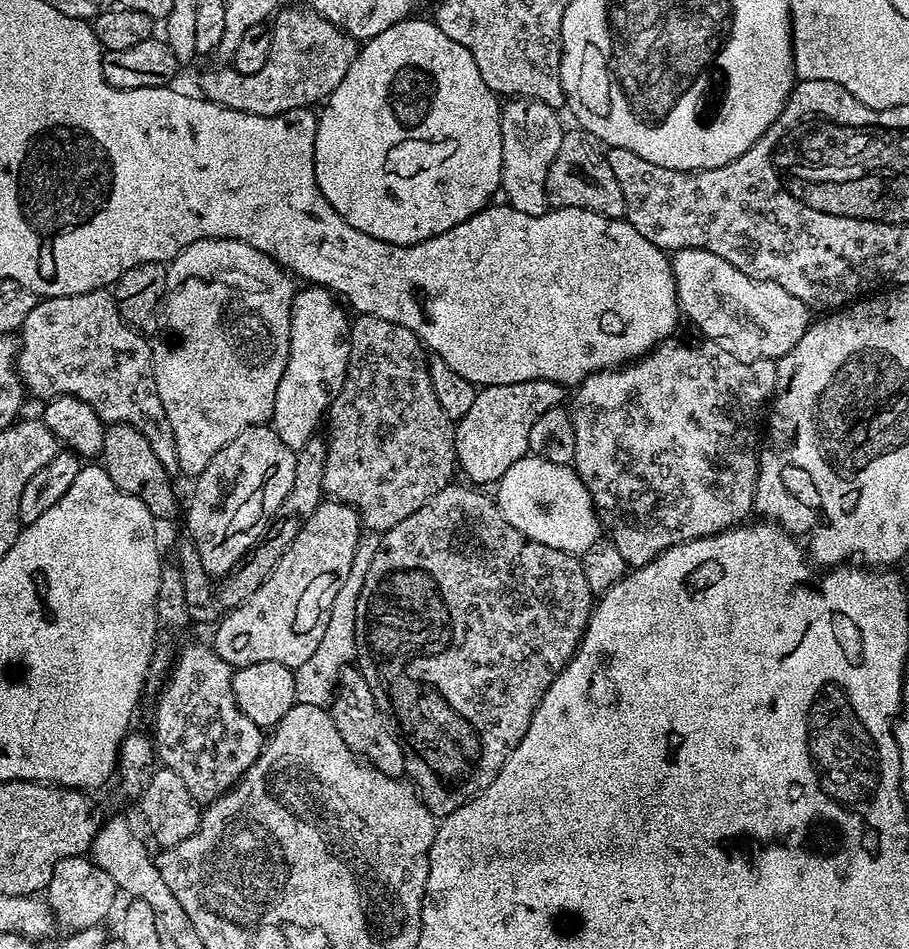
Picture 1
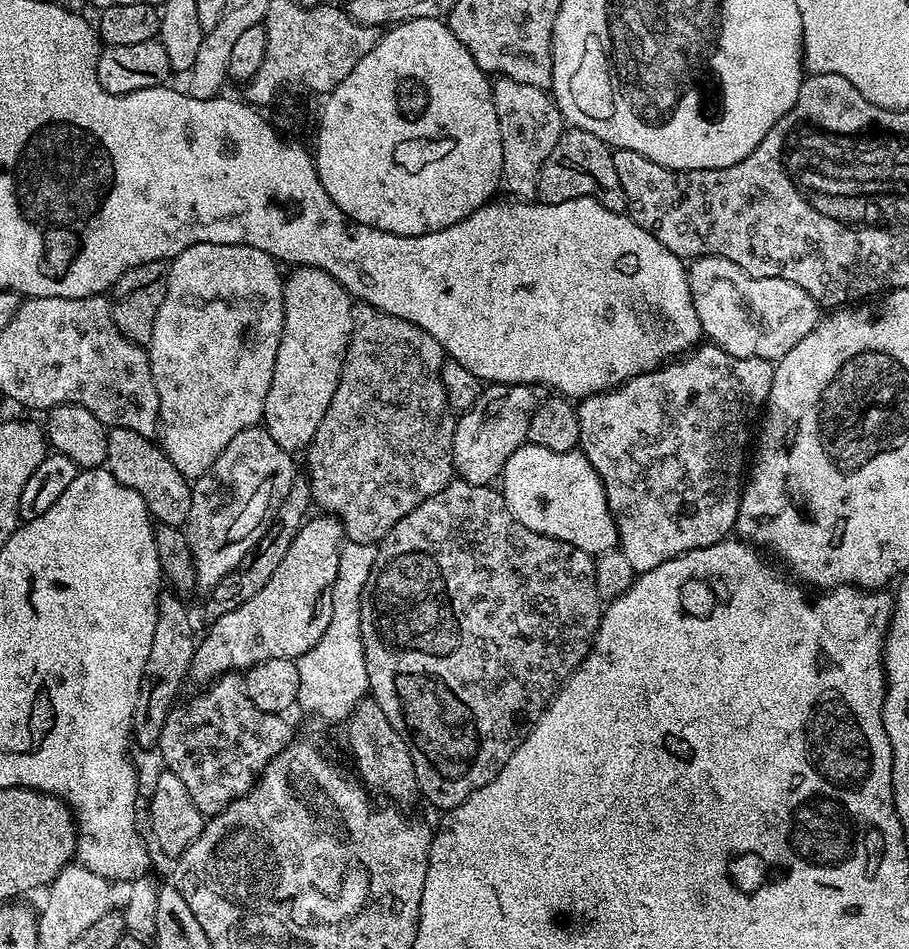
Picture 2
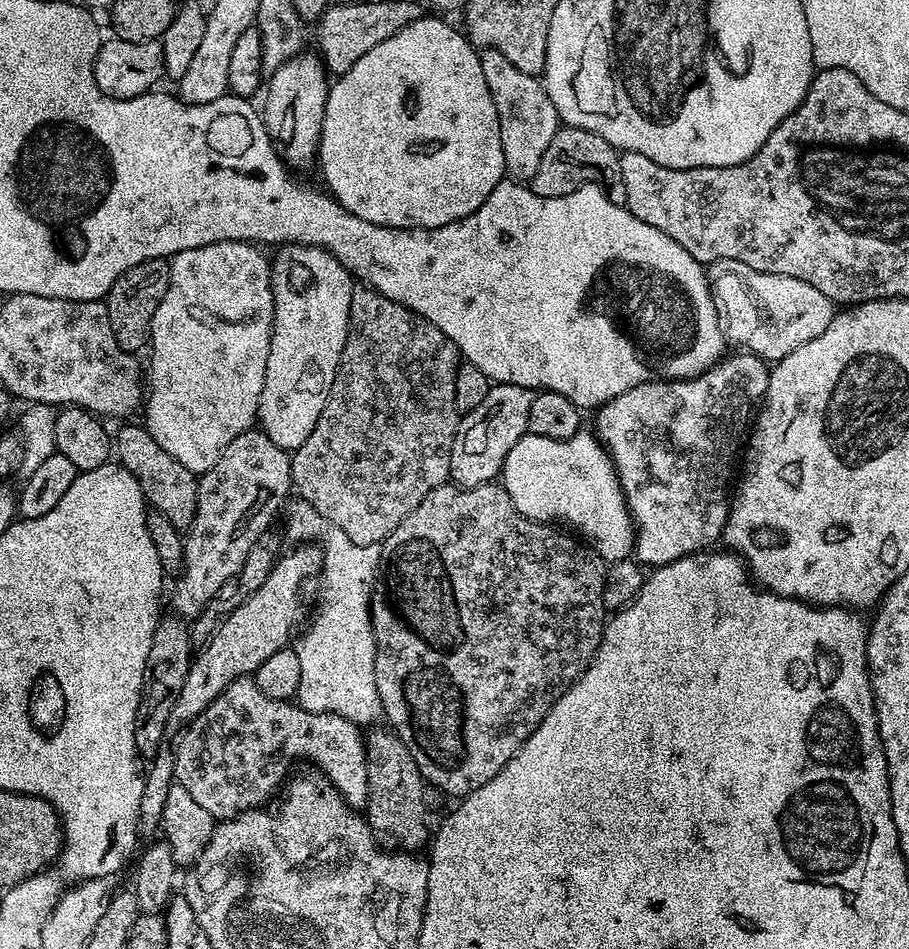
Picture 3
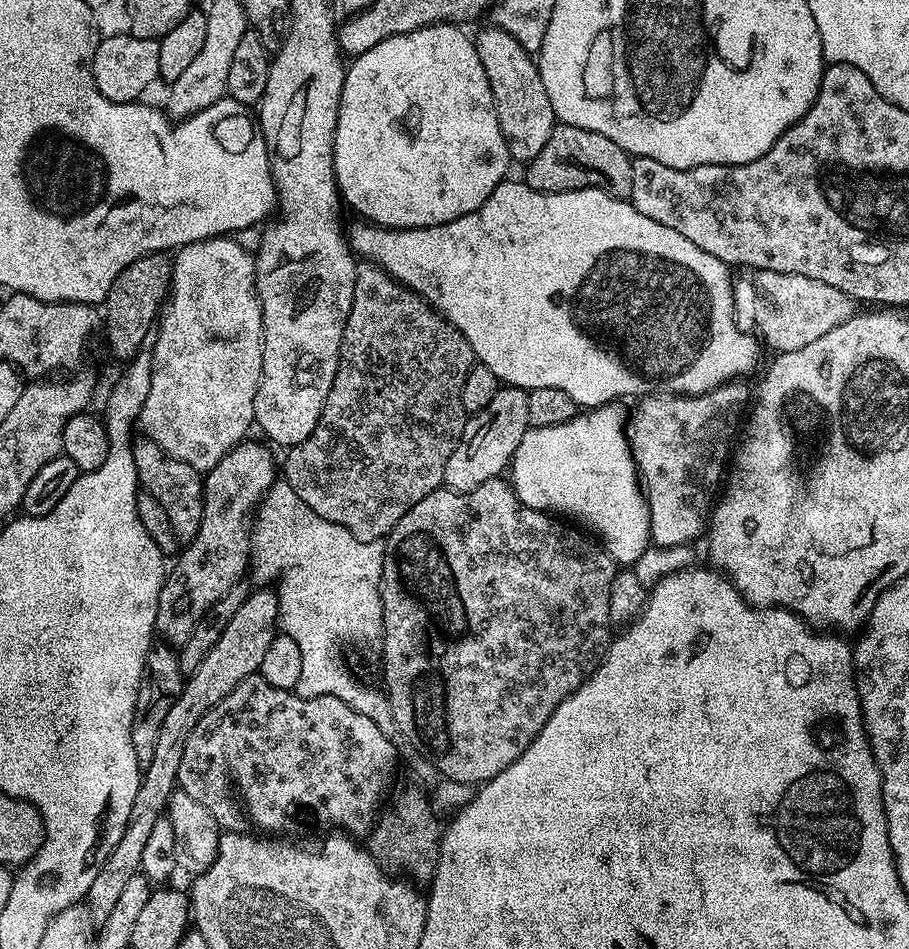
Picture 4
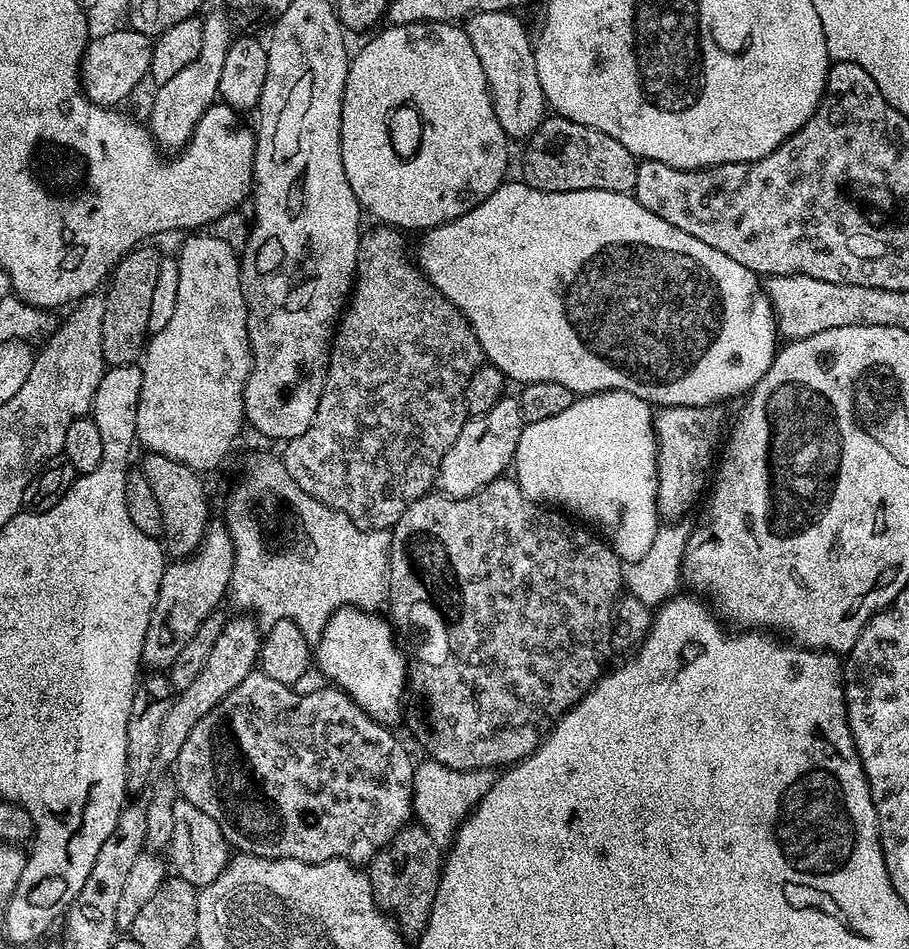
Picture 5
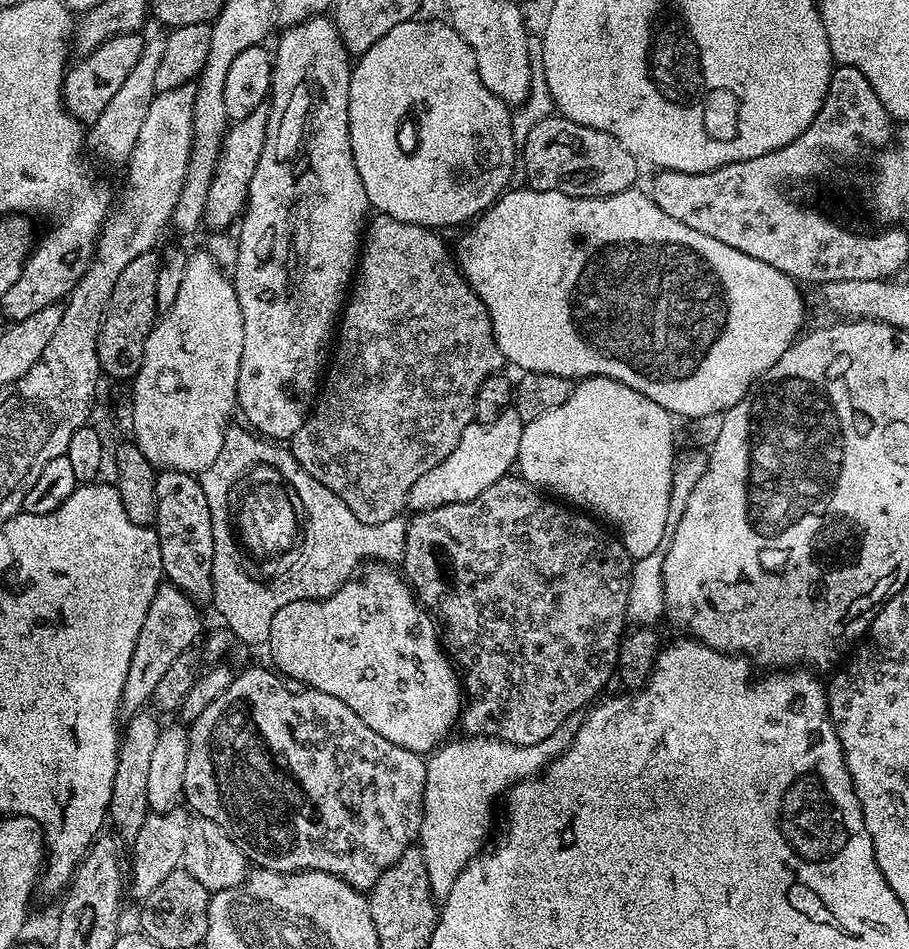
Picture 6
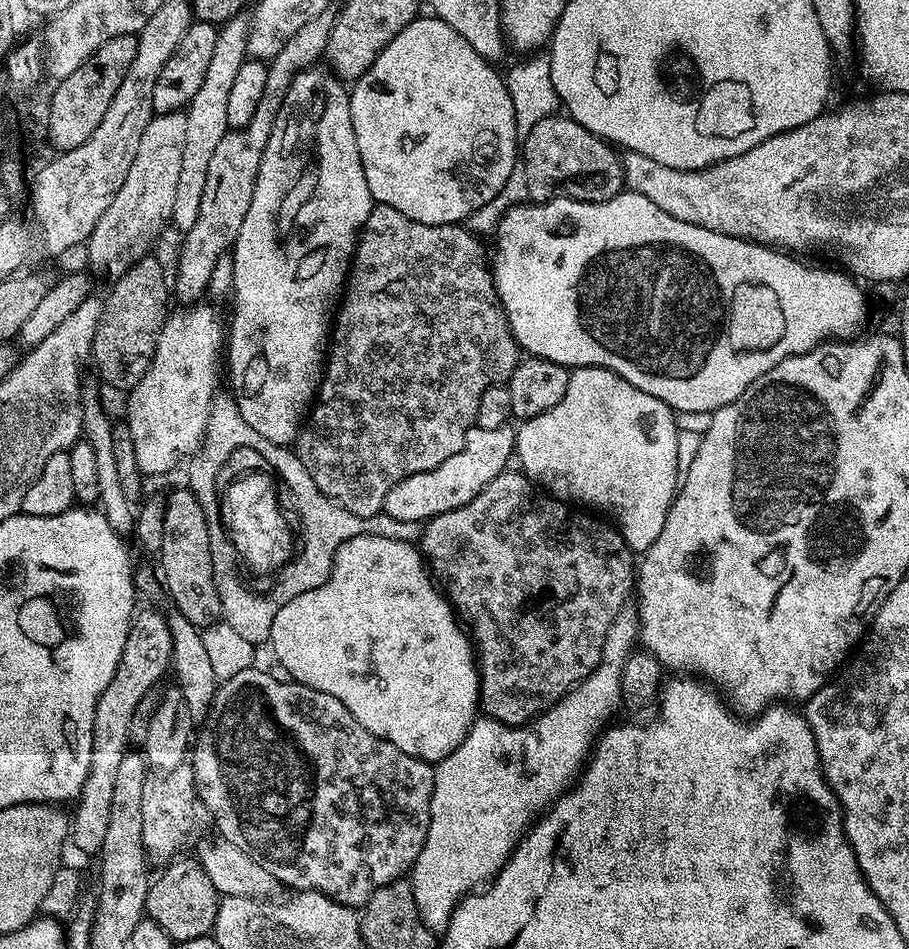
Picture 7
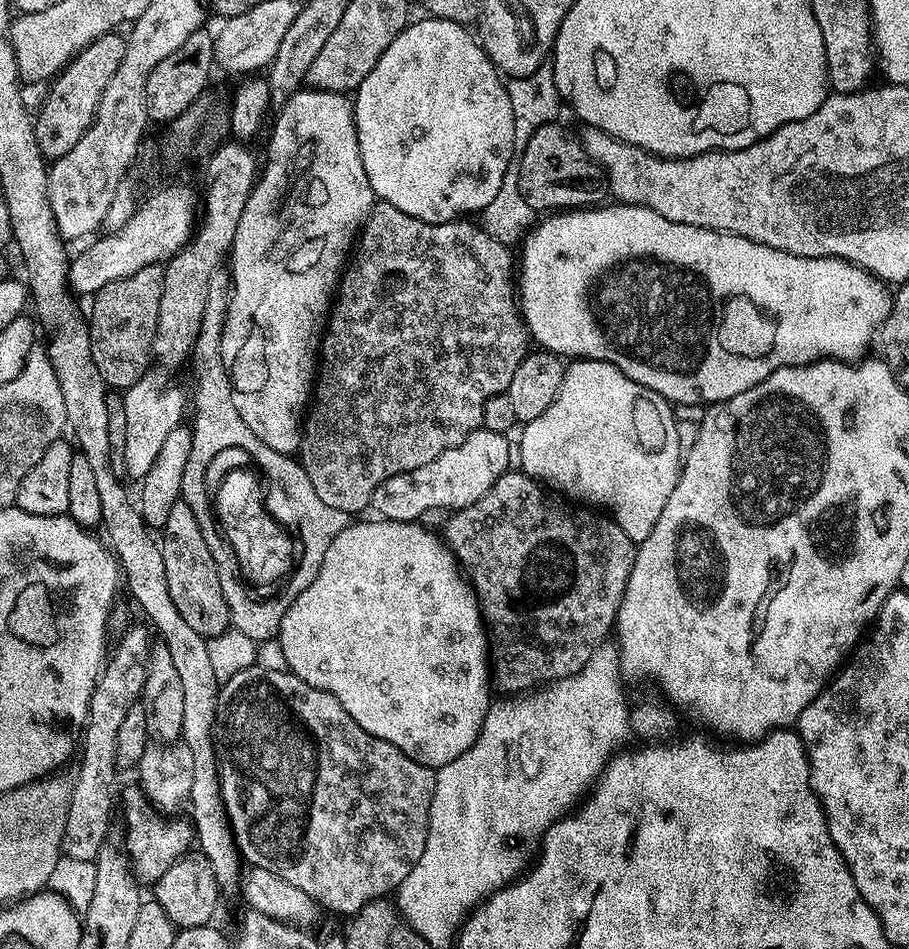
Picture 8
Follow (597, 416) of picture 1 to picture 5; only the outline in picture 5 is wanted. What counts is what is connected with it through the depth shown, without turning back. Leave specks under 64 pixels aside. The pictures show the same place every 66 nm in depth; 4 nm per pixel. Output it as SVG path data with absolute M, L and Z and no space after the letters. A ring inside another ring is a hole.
M707 404L660 408L655 413L656 481L658 482L656 504L660 508L661 517L683 517L683 512L696 499L699 501L702 493L709 487L710 473L713 471L714 461L722 444L722 433L726 428L722 409L723 407Z

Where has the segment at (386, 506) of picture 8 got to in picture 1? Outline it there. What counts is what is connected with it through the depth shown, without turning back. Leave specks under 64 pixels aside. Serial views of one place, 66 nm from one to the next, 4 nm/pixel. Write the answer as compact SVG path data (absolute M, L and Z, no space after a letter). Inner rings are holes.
M531 380L513 384L490 384L476 393L470 410L455 425L456 463L473 485L495 485L523 456L529 455L530 429L546 410L561 407L566 388L549 380Z

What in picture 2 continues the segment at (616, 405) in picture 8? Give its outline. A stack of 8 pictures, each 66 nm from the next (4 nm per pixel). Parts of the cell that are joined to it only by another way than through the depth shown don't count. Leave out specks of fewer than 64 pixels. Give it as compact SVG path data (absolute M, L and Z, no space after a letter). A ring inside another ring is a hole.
M526 442L510 454L503 480L506 506L526 530L570 542L570 546L593 554L610 552L617 547L616 523L604 487L583 452L546 450L546 446Z

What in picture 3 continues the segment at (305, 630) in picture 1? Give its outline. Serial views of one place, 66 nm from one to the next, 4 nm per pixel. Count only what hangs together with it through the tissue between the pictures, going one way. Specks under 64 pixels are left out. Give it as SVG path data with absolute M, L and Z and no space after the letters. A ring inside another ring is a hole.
M304 542L293 548L296 548L293 552L288 554L286 552L276 560L269 572L269 577L262 586L259 586L254 594L250 594L236 610L225 618L208 643L195 653L194 659L188 666L186 682L182 682L182 690L174 702L174 710L170 710L169 733L176 734L187 728L188 723L198 718L198 714L202 714L202 710L206 710L206 706L210 706L210 702L214 702L214 698L218 698L218 694L222 694L222 690L230 686L230 682L243 676L252 676L258 670L258 666L262 666L262 662L270 658L270 654L278 654L278 650L289 647L297 631L296 623L304 616L304 583L311 576L312 579L319 577L320 568L324 565L324 553L315 543Z

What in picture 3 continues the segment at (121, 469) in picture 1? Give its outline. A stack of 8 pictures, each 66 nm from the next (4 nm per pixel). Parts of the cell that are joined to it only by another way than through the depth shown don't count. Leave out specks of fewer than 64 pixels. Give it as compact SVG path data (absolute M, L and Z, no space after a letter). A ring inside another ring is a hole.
M124 422L114 432L114 452L118 457L118 463L134 478L138 478L138 486L142 486L142 494L145 501L155 511L161 512L175 528L187 530L194 522L194 510L198 506L198 476L197 473L186 470L178 458L166 454L158 442L154 442L147 427L140 428L136 422ZM120 455L120 456L119 456Z

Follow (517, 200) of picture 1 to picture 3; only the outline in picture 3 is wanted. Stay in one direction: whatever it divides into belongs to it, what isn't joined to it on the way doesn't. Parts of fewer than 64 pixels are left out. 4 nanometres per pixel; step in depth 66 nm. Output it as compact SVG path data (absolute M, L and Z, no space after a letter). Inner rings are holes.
M493 48L480 52L482 74L486 74L486 86L490 86L490 94L494 98L494 106L498 110L498 126L502 134L502 154L504 155L504 170L511 179L517 182L530 182L542 163L542 154L546 154L546 146L550 146L554 134L562 127L560 115L554 110L554 102L546 94L543 83L530 74L522 74L514 62Z

